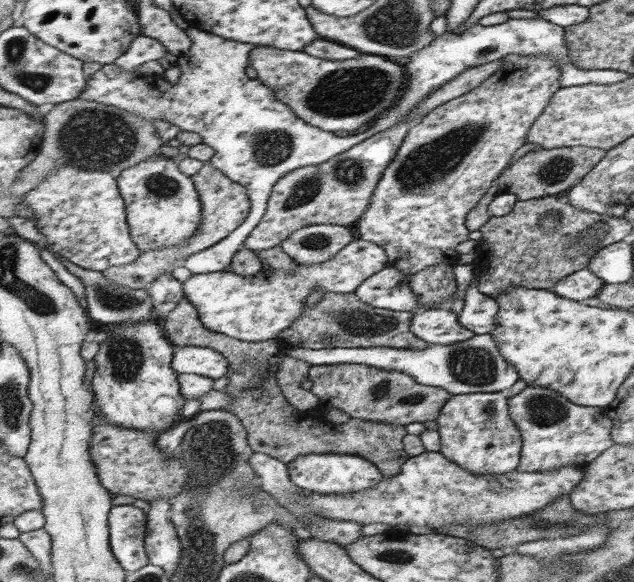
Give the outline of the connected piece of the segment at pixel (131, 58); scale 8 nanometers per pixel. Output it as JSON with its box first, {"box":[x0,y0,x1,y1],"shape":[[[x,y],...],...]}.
{"box":[116,36,168,72],"shape":[[[139,36],[133,40],[132,46],[125,55],[121,55],[116,63],[124,72],[137,72],[137,67],[147,63],[147,61],[158,61],[168,51],[163,47],[163,43],[152,37]]]}

